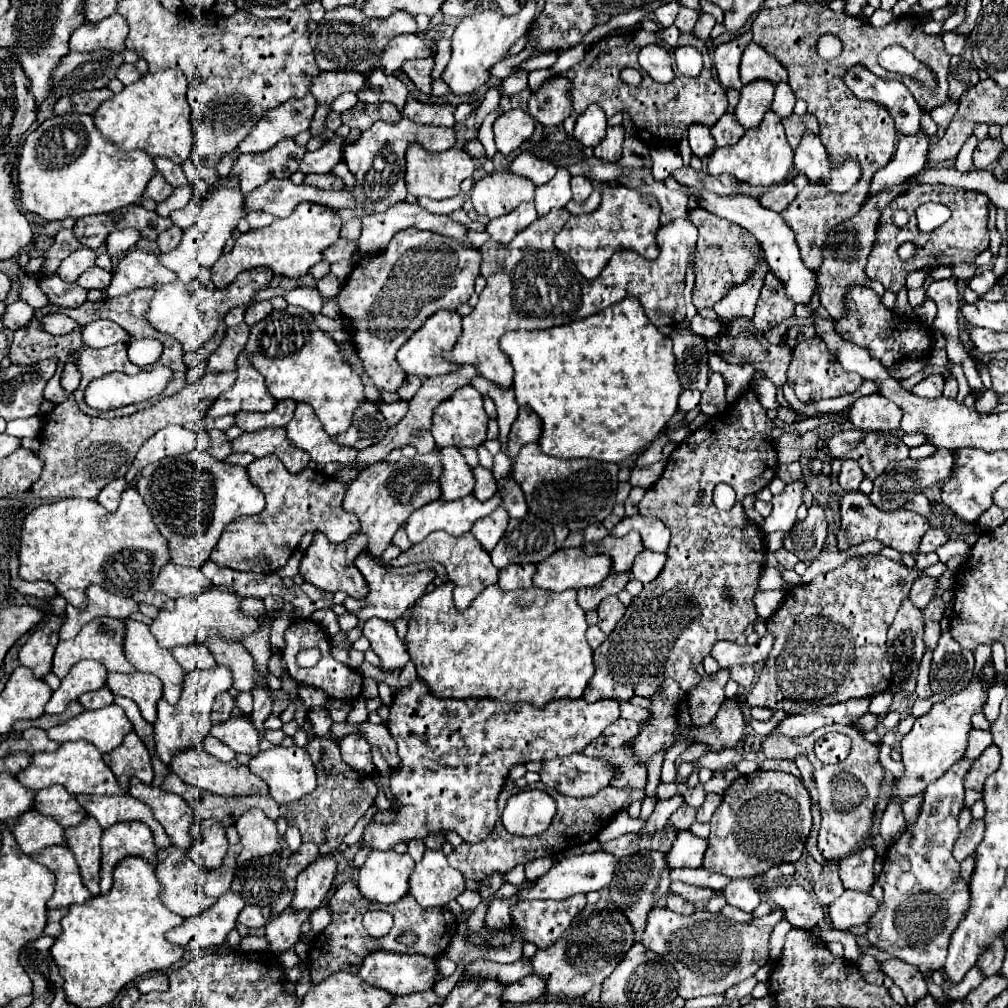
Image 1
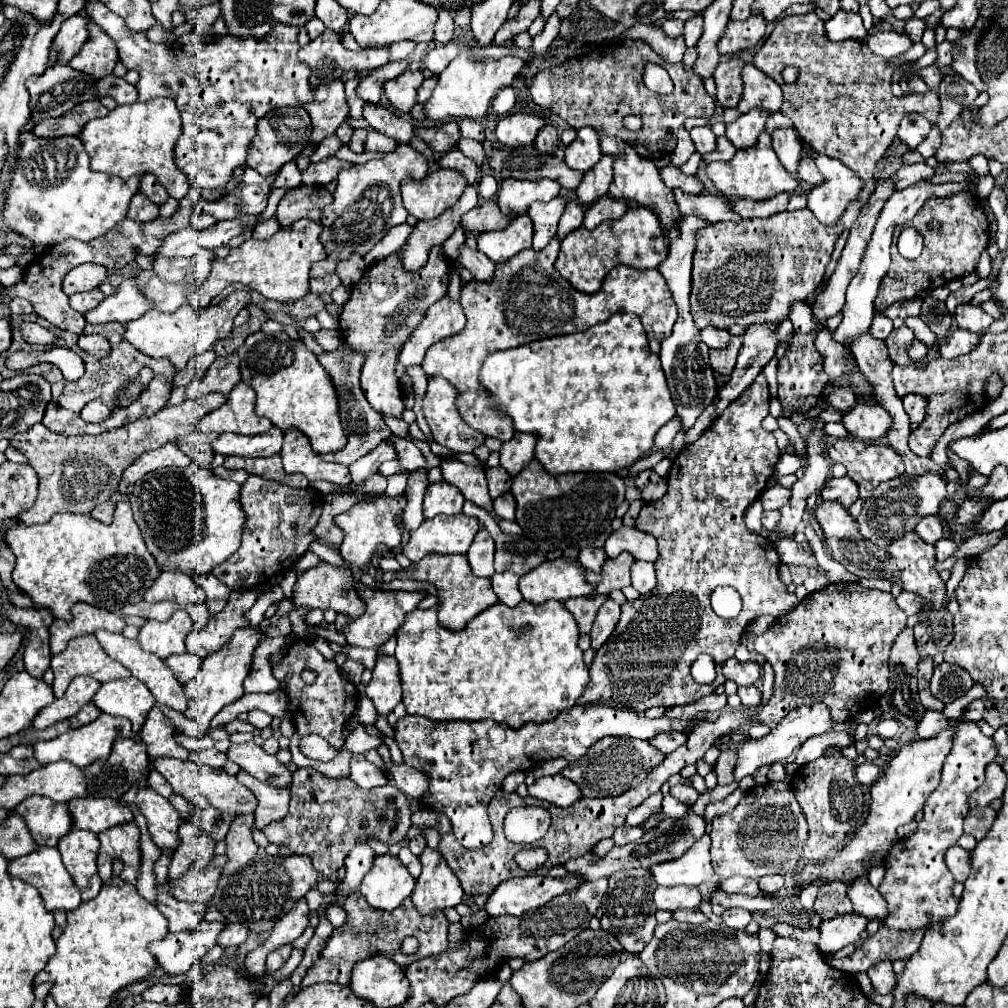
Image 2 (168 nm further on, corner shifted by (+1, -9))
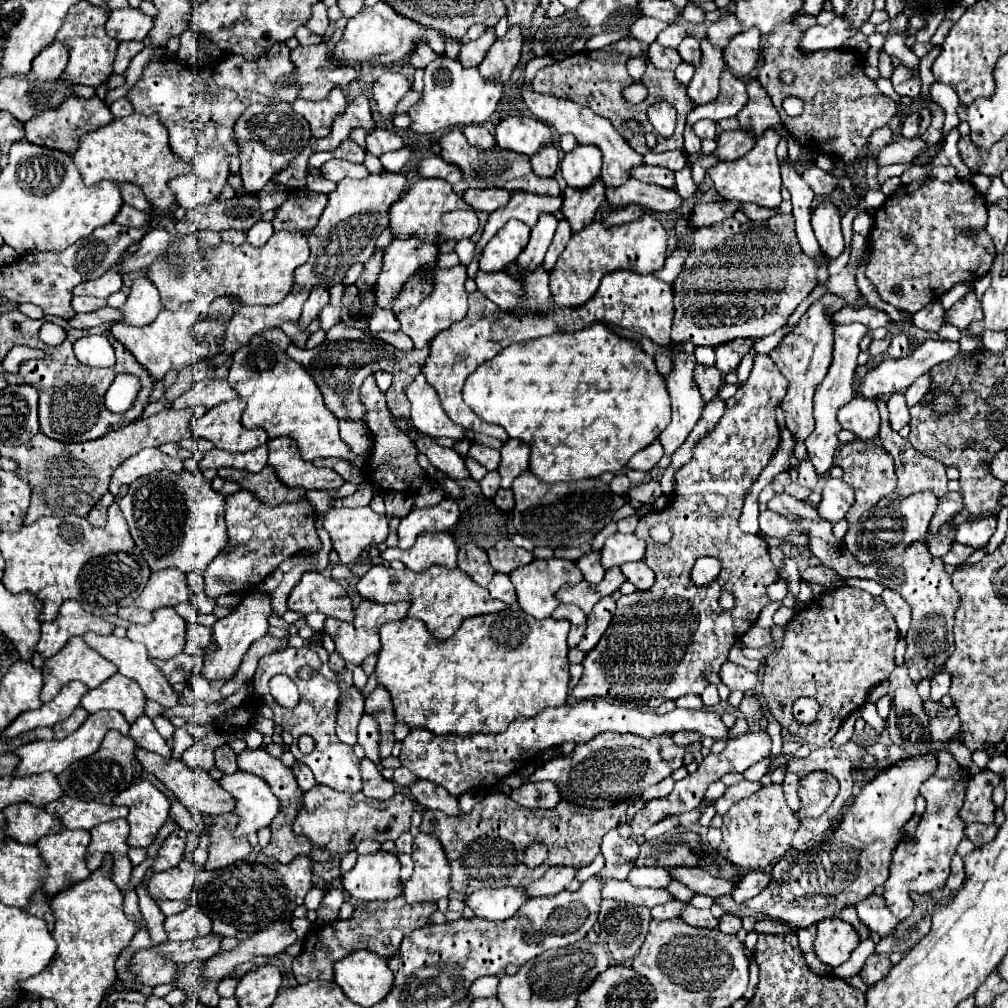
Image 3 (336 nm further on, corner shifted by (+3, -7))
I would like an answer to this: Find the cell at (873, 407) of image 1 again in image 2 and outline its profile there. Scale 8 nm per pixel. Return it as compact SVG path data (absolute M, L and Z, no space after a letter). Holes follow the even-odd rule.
M858 403L842 417L848 433L860 441L872 443L882 439L890 429L890 413L878 403Z

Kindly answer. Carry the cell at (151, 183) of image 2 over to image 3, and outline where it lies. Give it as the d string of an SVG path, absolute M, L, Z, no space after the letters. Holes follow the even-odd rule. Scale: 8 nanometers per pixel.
M122 183L122 185L120 185L120 191L122 191L124 203L132 205L134 209L138 209L138 211L148 211L148 209L152 207L152 205L144 199L144 193L142 193L136 185L132 185L132 183Z

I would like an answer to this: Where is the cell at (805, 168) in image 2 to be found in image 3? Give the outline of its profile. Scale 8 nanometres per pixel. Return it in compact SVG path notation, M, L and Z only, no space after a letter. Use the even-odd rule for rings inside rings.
M804 171L802 177L816 195L830 195L838 187L838 177L826 171Z

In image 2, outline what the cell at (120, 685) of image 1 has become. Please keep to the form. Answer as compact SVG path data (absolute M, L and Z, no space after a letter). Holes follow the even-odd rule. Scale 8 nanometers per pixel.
M136 677L104 683L92 701L102 713L130 719L134 733L142 729L148 711L156 703L150 689Z

